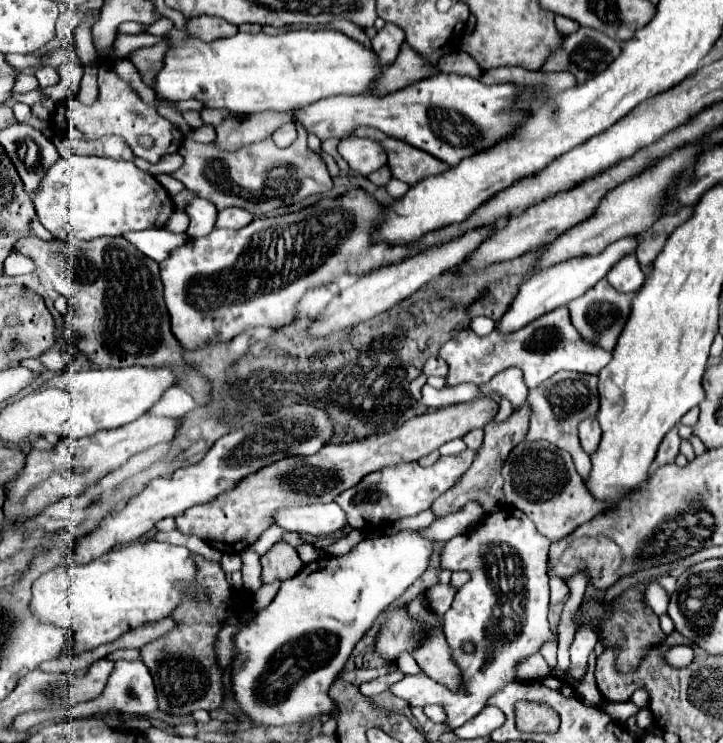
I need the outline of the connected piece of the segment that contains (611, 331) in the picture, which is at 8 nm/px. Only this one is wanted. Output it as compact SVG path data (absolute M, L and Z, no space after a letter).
M601 280L587 294L583 294L581 298L577 298L569 304L571 322L579 330L579 334L585 338L585 342L593 342L605 350L613 350L615 342L629 318L633 298L635 298L635 294L619 294L613 290L613 286L609 286L607 280Z

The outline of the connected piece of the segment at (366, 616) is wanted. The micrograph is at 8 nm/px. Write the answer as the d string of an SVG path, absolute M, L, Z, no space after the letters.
M399 530L391 536L363 538L347 554L323 556L303 566L297 576L283 580L275 600L259 610L257 618L235 636L239 656L233 662L233 690L241 710L253 724L305 724L321 714L335 712L337 704L329 698L329 686L345 666L353 646L371 628L375 618L427 570L433 550L435 540L417 530Z

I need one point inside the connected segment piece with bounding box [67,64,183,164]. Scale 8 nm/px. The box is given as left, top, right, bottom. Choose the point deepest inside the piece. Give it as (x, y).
(119, 109)

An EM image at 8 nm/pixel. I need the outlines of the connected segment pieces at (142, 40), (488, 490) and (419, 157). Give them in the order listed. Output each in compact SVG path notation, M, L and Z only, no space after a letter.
M149 33L138 35L117 35L113 43L117 59L127 58L129 53L141 47L148 47L166 40L164 36L155 36Z
M527 404L521 406L519 412L513 412L509 416L509 420L497 424L497 422L489 422L483 430L485 430L485 440L483 440L483 446L481 450L477 450L475 454L475 460L473 460L473 466L461 476L459 484L455 484L453 488L449 488L445 494L441 494L431 510L435 512L435 518L443 518L447 514L453 514L457 510L461 510L465 506L467 500L477 500L485 514L493 514L493 510L501 508L505 504L505 496L503 496L503 478L501 478L501 466L505 462L505 458L509 456L509 452L513 450L513 446L517 446L523 438L525 438L525 432L527 432L527 426L529 426L529 408Z
M359 128L350 135L367 136L367 138L373 138L379 144L383 144L385 154L387 154L387 166L389 166L393 178L397 178L405 184L417 184L419 180L433 176L433 174L441 174L449 168L439 158L435 158L407 142L389 138L375 128Z

